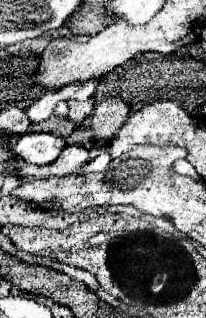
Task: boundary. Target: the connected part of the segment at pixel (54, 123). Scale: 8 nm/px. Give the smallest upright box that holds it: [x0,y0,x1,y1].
[31,117,77,137]

